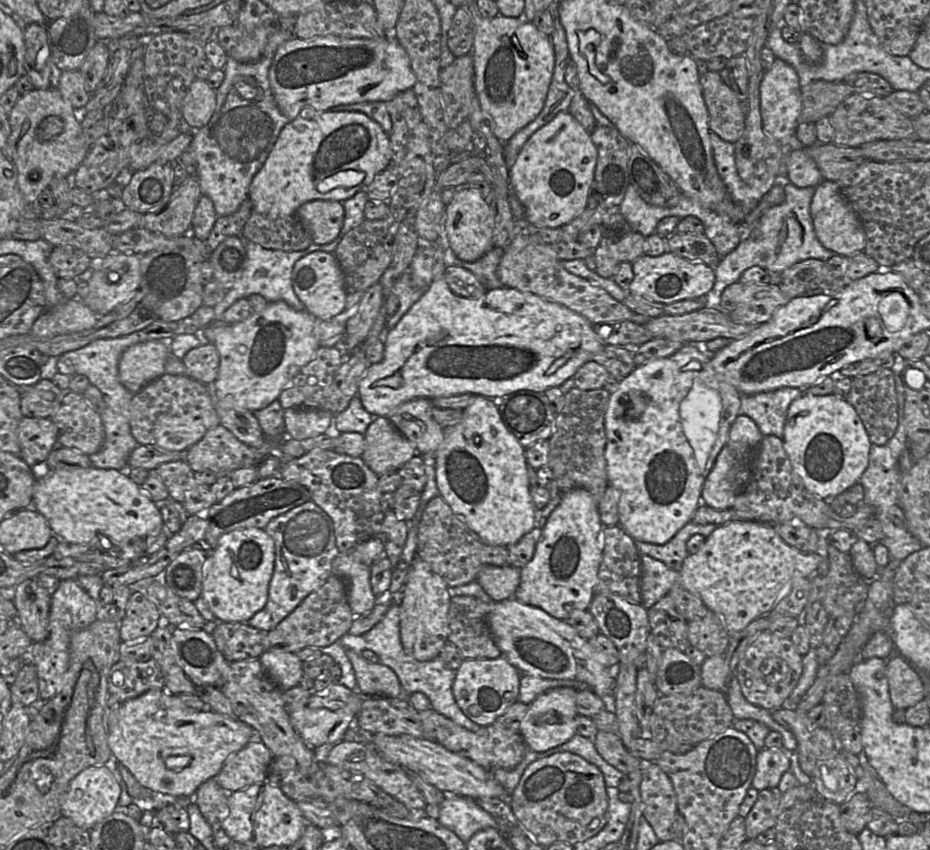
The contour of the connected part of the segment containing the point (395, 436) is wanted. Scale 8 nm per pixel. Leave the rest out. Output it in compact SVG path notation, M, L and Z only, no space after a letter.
M375 417L365 434L365 464L380 475L399 470L417 454L414 444L403 436L389 417Z

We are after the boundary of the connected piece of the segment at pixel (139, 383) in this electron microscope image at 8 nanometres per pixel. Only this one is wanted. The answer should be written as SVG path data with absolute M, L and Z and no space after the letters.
M150 340L127 348L118 363L121 383L133 394L165 373L170 354L168 341Z

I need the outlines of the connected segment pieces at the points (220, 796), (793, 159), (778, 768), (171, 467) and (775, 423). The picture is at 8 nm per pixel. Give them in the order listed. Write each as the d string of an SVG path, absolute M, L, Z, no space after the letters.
M212 778L204 782L194 795L194 802L213 831L221 829L221 823L228 815L228 794Z
M800 142L789 155L787 169L788 180L799 188L816 187L824 179L817 164Z
M763 748L757 753L752 786L758 791L775 788L788 770L790 770L790 758L785 749Z
M176 460L161 464L155 473L166 486L169 497L176 502L184 503L186 492L196 486L194 474L185 460Z
M793 387L741 395L741 413L755 422L763 436L774 435L782 439L788 408L802 395L801 389Z

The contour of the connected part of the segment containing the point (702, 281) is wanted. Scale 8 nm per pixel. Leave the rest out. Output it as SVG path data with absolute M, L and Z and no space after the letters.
M671 251L659 256L642 254L633 261L633 272L630 292L664 304L704 296L713 289L716 279L714 267L681 257Z

